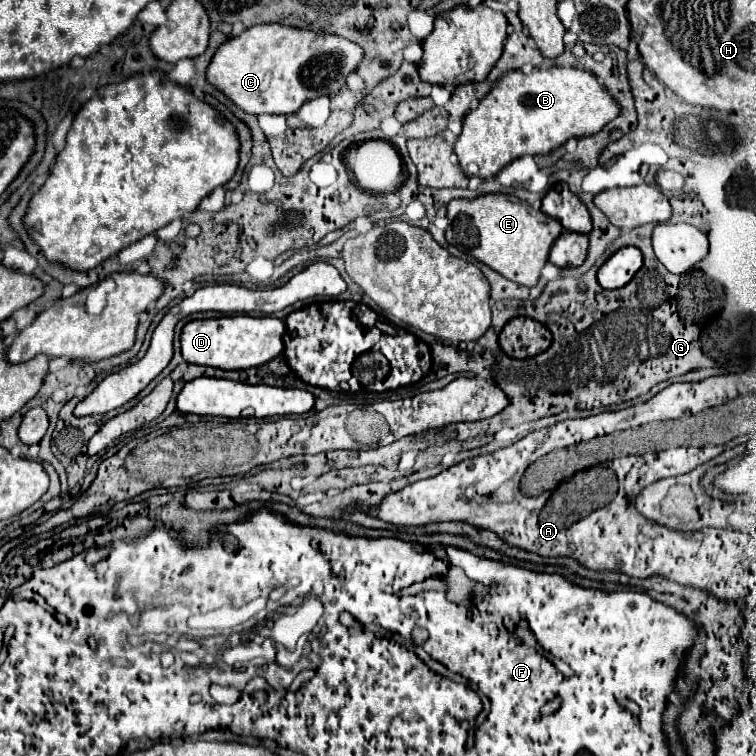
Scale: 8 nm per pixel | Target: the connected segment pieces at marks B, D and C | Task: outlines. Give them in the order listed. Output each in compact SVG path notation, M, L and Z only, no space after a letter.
M553 66L553 68L547 68L547 70L541 70L541 68L535 68L531 74L523 74L521 70L511 70L509 74L505 74L503 78L499 78L499 82L491 88L491 92L479 102L479 106L475 110L469 110L465 120L463 120L463 132L459 134L457 142L455 142L455 154L459 160L459 164L463 172L468 176L477 176L483 180L493 178L503 166L507 166L509 162L513 162L515 158L521 158L525 154L549 154L551 150L559 148L561 144L565 144L569 138L581 138L581 136L591 136L593 132L599 132L607 122L611 122L615 116L619 114L619 106L617 102L613 100L613 96L597 82L597 78L593 74L589 74L587 70L579 70L579 68L571 68L571 66Z
M221 316L211 320L191 320L181 330L181 354L189 364L213 366L221 370L247 370L273 360L283 350L285 324L277 318Z
M259 24L223 42L207 66L205 78L247 114L295 114L309 98L331 96L343 88L345 76L357 68L361 54L363 50L355 42L341 36Z

